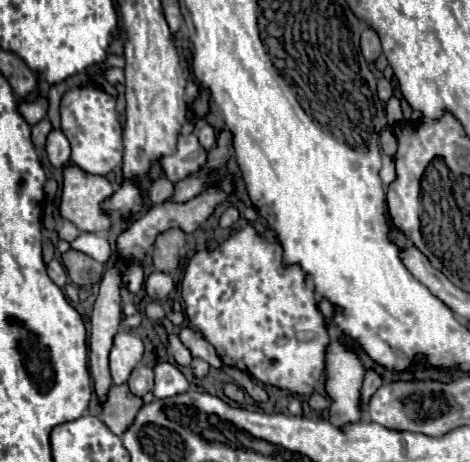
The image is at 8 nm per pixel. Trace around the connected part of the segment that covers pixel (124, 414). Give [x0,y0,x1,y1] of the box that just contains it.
[100,385,142,435]

